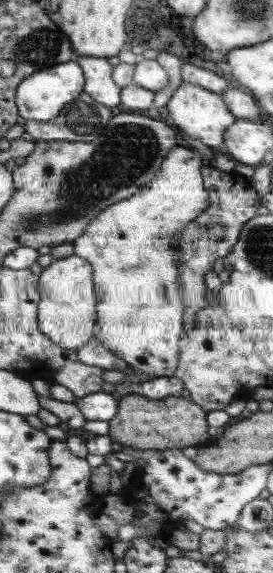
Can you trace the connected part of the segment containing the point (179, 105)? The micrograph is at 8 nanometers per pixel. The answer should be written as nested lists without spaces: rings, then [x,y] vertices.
[[[182,82],[174,91],[166,109],[169,114],[169,122],[178,130],[185,132],[193,140],[199,140],[215,150],[216,153],[228,156],[224,136],[228,128],[235,124],[238,118],[229,110],[222,94],[215,94],[192,82]]]

